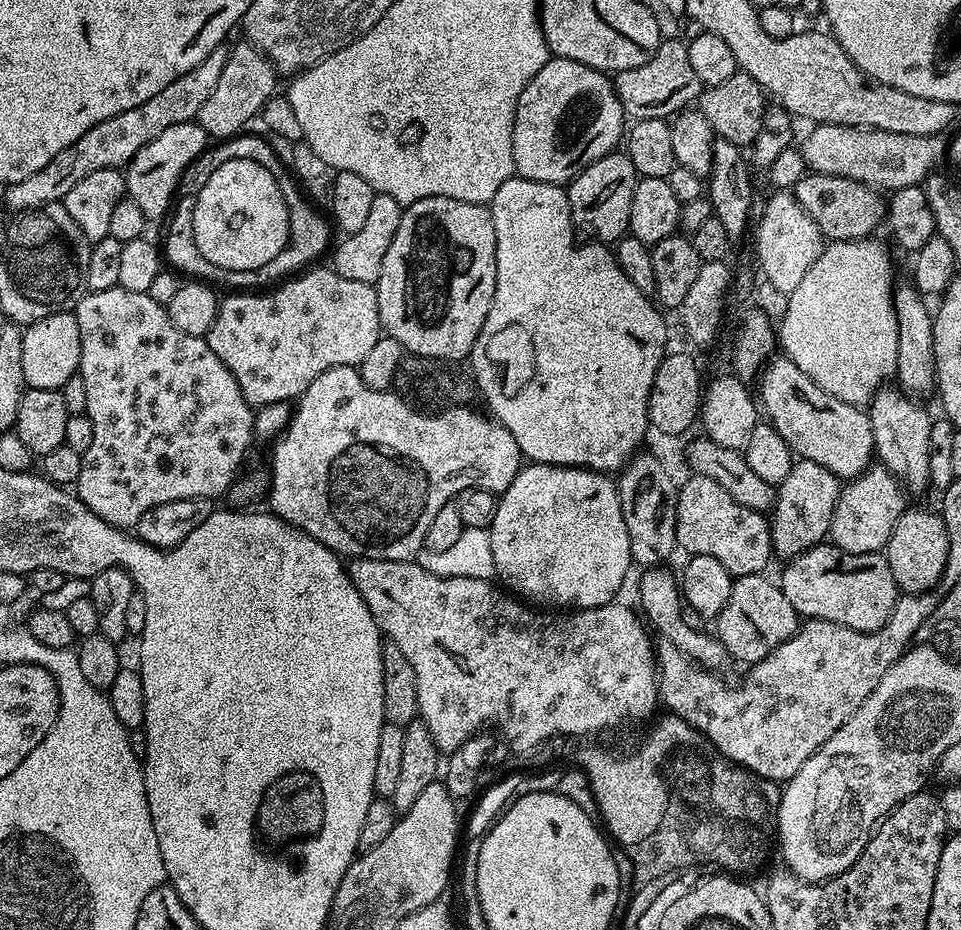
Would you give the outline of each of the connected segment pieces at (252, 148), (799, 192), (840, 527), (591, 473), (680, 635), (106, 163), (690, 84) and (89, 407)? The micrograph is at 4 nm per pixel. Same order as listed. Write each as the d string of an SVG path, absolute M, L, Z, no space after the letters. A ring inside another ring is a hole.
M237 134L231 138L221 139L205 148L198 158L194 158L194 162L190 162L190 166L186 166L178 189L180 197L175 201L174 207L167 217L168 229L164 232L164 244L162 243L163 259L167 263L169 260L173 264L169 265L177 273L196 282L207 282L212 286L225 284L228 290L264 290L315 265L319 261L316 259L324 251L326 251L325 253L329 251L328 239L331 238L333 232L329 221L325 217L325 221L320 217L323 215L313 207L300 185L296 183L296 177L289 172L281 153L276 153L262 137L248 135ZM238 158L253 160L258 162L258 166L266 166L266 170L270 170L270 174L274 174L274 178L278 182L278 190L282 190L282 198L288 204L288 245L277 256L270 258L270 262L266 262L266 266L262 266L258 270L222 270L222 266L214 266L214 262L202 258L202 253L198 250L198 242L194 242L194 206L196 201L193 198L200 193L202 186L206 186L210 174L214 174L214 170L218 170L218 166L223 166L224 163Z
M821 172L806 174L796 183L794 195L802 210L818 222L818 230L828 242L871 237L875 233L872 231L886 220L885 197L877 189L867 188L865 184L845 176L827 176Z
M883 466L869 467L868 471L862 475L855 476L854 479L847 481L841 487L840 497L834 506L834 514L828 527L828 536L831 543L835 544L843 552L849 552L850 554L870 554L871 552L887 549L890 534L894 530L898 518L906 510L904 496L906 497L906 492L899 479L893 476L889 468Z
M525 463L521 467L520 473L514 478L514 482L510 482L507 490L497 499L496 513L488 528L488 533L490 534L490 550L494 553L496 576L499 579L504 579L502 581L503 587L536 606L555 606L560 610L579 610L613 603L617 599L616 591L623 586L628 571L634 568L632 551L630 550L630 534L626 534L626 522L622 518L620 490L617 481L611 475L595 472L592 468L567 468L553 464Z
M657 566L647 569L643 573L645 576L640 580L640 608L643 619L647 621L653 629L657 628L663 639L670 641L682 654L686 654L695 664L709 670L720 670L724 663L729 663L730 657L727 650L722 646L722 642L707 636L707 631L690 630L682 622L682 610L685 605L682 603L682 589L677 573L671 572L668 566Z
M221 46L215 48L210 55L202 58L198 66L194 66L182 78L174 78L166 90L154 94L142 106L134 106L134 110L126 110L122 114L114 114L114 118L106 118L106 122L98 122L78 142L66 146L62 154L58 154L38 174L30 174L30 178L22 178L22 182L14 182L3 189L4 204L12 211L19 214L28 211L29 208L41 208L47 204L63 201L66 194L86 174L94 174L94 170L106 170L107 168L123 169L162 130L170 130L170 126L178 126L187 120L195 121L200 115L202 106L206 106L206 98L214 94L214 86L218 86L218 78L222 75L222 66L226 66L228 48Z
M683 39L665 40L660 43L654 58L650 62L642 62L634 70L622 70L615 73L614 87L624 107L625 117L633 121L650 118L672 118L688 104L697 99L702 91L698 74L694 74L694 66L690 66L688 45Z
M119 286L110 290L87 291L84 297L77 302L74 315L78 322L78 330L82 338L82 354L80 355L79 376L86 385L86 414L94 426L94 442L90 442L90 450L82 454L82 471L74 485L75 495L88 507L102 522L110 522L116 528L125 530L135 529L137 522L154 506L162 506L162 502L175 500L212 500L231 489L237 479L236 471L248 452L248 447L254 441L254 408L242 398L242 390L230 374L228 367L210 350L207 339L194 334L182 334L174 322L170 322L168 309L165 305L154 302L146 292L126 290Z

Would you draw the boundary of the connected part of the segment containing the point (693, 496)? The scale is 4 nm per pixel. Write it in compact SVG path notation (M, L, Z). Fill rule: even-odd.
M695 474L689 475L689 480L685 484L679 485L676 494L676 543L681 549L685 548L688 556L709 556L718 558L722 566L734 578L745 576L746 574L761 574L768 564L768 559L773 559L772 551L772 529L770 520L765 513L755 512L730 498L714 478L706 478Z

